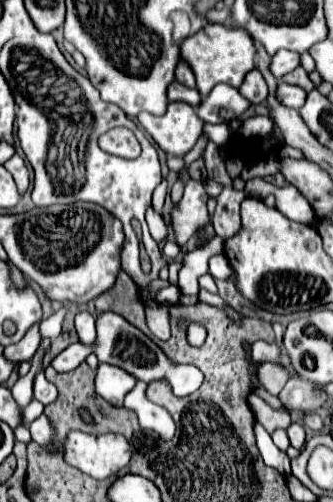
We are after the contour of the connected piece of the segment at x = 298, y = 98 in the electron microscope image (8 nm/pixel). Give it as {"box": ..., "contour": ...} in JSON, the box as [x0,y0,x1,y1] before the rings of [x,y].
{"box":[278,82,306,110],"contour":[[[280,82],[280,86],[278,86],[278,100],[284,106],[290,106],[290,108],[298,110],[306,102],[306,90],[302,90],[300,86],[292,86],[292,84]]]}

